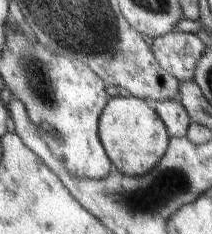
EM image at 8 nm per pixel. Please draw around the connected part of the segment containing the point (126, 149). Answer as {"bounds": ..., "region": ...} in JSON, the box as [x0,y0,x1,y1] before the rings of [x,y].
{"bounds":[100,95,170,177],"region":[[[130,95],[111,97],[100,118],[100,139],[115,170],[130,177],[151,172],[168,152],[170,136],[161,115],[145,99]]]}

